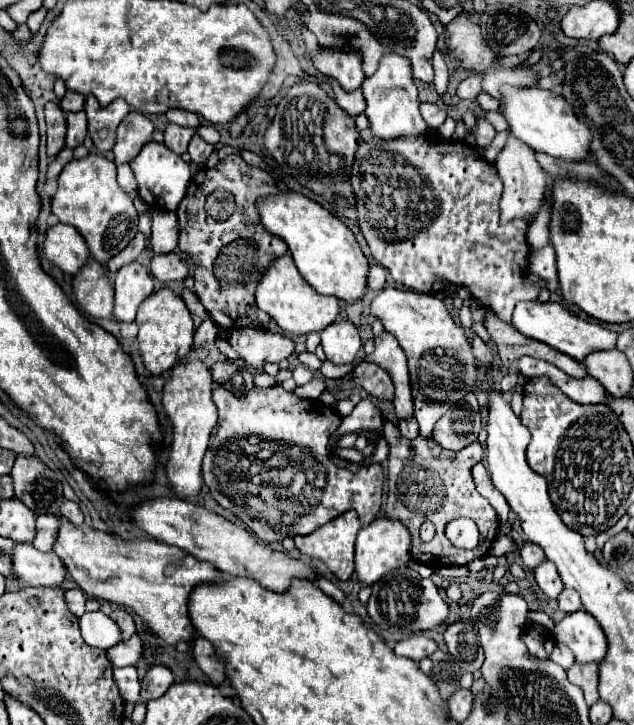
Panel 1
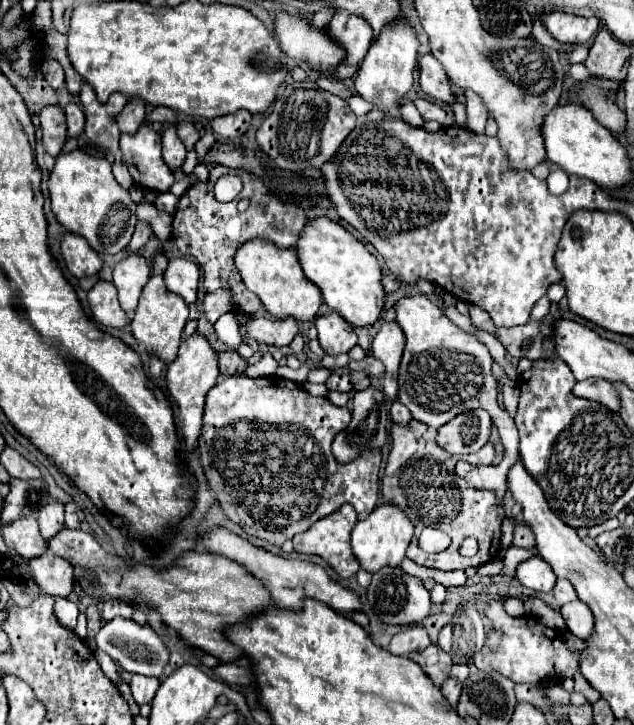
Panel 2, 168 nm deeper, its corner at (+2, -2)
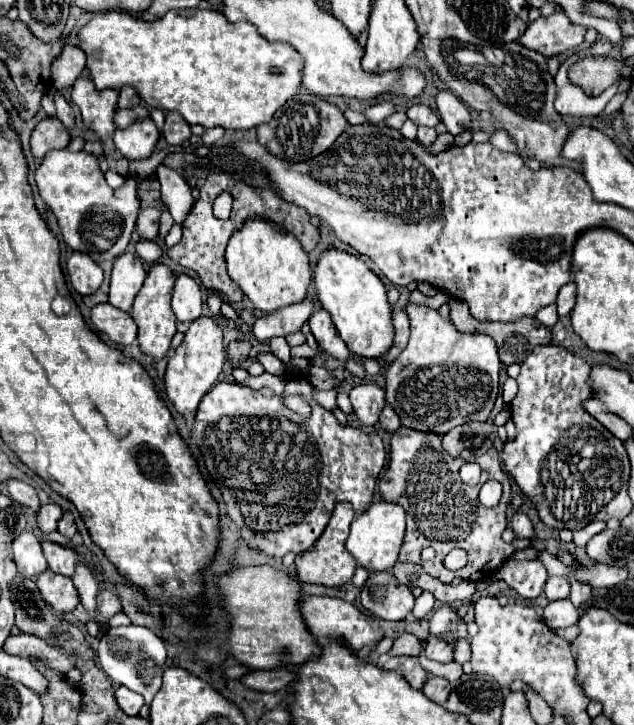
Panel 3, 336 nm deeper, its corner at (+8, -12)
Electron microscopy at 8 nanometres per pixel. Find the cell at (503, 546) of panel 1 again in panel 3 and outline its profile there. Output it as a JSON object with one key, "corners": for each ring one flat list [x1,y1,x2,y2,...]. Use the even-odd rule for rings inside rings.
{"corners":[[526,560,526,562,506,562,500,572,496,572,496,578,506,580,506,584,516,590,526,600,536,600,544,584,548,580,548,572,538,560]]}

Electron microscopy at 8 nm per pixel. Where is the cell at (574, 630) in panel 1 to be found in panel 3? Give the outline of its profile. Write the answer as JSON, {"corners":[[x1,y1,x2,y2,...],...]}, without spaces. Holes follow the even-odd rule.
{"corners":[[556,600,544,608,544,622,552,628,568,628,578,624,578,612,570,600]]}

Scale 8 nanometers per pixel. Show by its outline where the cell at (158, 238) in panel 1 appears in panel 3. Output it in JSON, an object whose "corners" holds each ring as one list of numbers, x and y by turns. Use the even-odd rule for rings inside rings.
{"corners":[[154,264,144,280,142,290,138,292,138,296,134,300,132,310,130,310,130,316,138,326,138,346,146,356,152,356,154,360,162,360,168,356,172,336,176,334,176,316,170,306,172,284,174,284,172,270,164,264]]}

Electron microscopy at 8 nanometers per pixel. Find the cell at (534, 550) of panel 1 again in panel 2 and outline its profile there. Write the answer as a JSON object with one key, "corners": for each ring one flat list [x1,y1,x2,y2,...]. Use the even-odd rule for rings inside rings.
{"corners":[[526,524,516,526,516,530,514,530,514,544,522,546,522,548,530,548,534,544,534,534,532,534,532,530]]}

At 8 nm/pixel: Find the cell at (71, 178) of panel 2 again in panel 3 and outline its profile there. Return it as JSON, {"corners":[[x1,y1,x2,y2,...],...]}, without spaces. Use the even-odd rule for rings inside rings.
{"corners":[[58,150,50,152,50,156,42,160,40,168,36,170,36,184,42,200,58,220,64,242,72,250,86,252,98,264,114,262,120,254,126,252,136,218,142,210,138,182,132,176,128,176,118,190,112,190,106,184,94,154,84,150]]}

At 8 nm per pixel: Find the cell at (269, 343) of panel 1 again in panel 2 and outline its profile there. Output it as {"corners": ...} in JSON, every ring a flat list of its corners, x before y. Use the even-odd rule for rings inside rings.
{"corners":[[254,318,244,330,244,336,256,340,264,346,284,348,292,342,292,338,298,334,298,322,292,322,292,318,272,320,272,318]]}

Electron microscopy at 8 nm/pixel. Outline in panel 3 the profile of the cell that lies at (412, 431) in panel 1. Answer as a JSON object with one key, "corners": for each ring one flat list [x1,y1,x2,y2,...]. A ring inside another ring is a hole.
{"corners":[[386,406,384,410,382,410,382,416,380,416,380,426,384,428,384,430,388,430,388,432,396,432,402,424,400,424,400,418,398,418,398,414,390,408,390,406]]}

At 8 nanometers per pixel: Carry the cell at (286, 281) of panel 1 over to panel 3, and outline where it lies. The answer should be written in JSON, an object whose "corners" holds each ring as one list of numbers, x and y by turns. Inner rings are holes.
{"corners":[[250,218,242,230,234,232,226,248,226,268,230,278,242,288,254,308,270,314,278,308,300,304,312,282,308,254,288,232,280,232,268,220]]}

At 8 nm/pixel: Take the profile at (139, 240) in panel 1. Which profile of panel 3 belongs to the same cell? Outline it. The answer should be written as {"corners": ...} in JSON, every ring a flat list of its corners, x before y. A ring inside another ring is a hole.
{"corners":[[144,208,136,220,136,232,142,240,154,240,158,236,160,212,156,208]]}

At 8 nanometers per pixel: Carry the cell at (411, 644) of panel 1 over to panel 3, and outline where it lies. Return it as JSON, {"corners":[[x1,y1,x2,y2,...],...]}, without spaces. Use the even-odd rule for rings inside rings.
{"corners":[[402,634,394,640,394,646,390,648,390,656,420,656,422,652,422,642,414,634]]}

